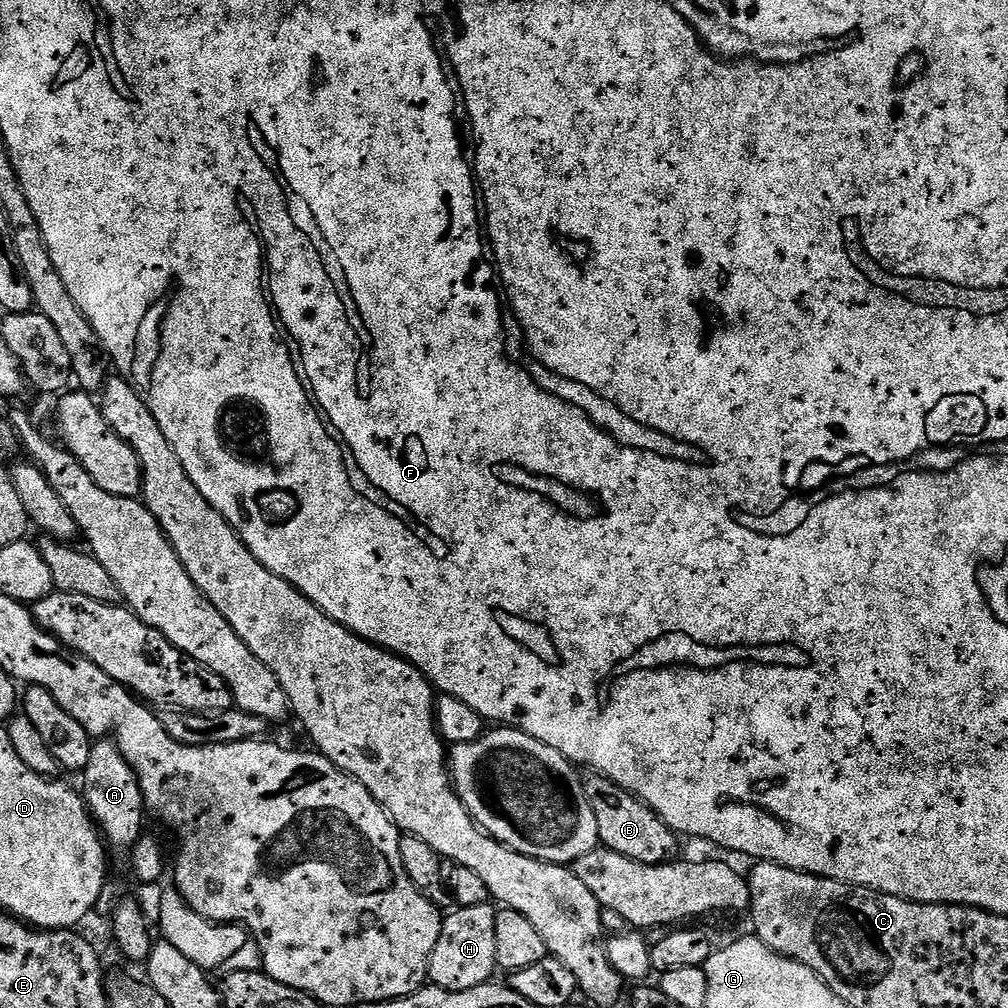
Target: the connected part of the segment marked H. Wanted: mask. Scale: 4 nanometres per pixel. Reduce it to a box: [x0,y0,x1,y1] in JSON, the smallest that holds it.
[428,903,498,992]

